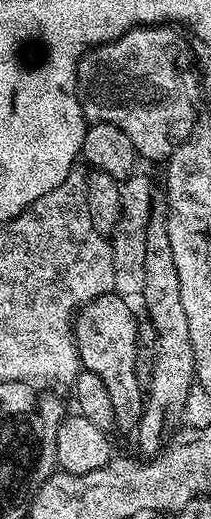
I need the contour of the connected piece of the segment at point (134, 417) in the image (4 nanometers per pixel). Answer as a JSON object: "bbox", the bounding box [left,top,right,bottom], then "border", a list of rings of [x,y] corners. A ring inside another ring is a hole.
{"bbox":[72,293,146,433],"border":[[[115,293],[90,301],[76,312],[72,336],[76,339],[81,368],[90,373],[98,373],[98,377],[102,377],[102,385],[106,385],[106,393],[110,393],[115,426],[132,433],[144,416],[146,399],[138,385],[138,377],[134,377],[138,319],[132,316],[132,307],[128,303],[131,302],[125,296]]]}

